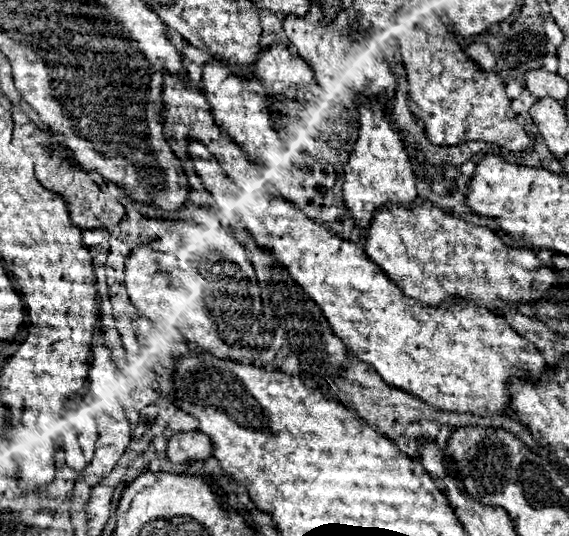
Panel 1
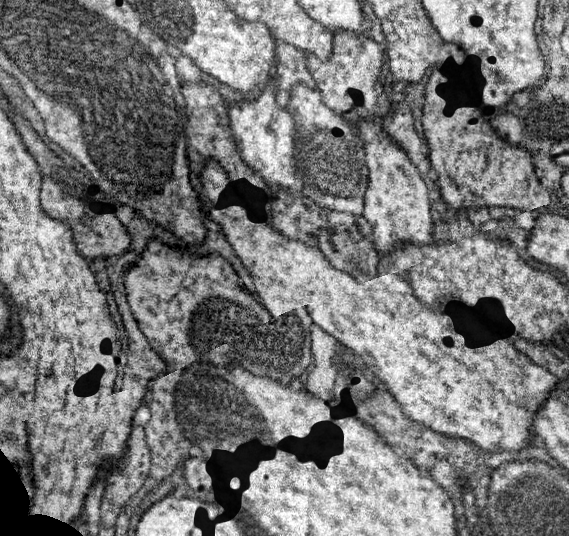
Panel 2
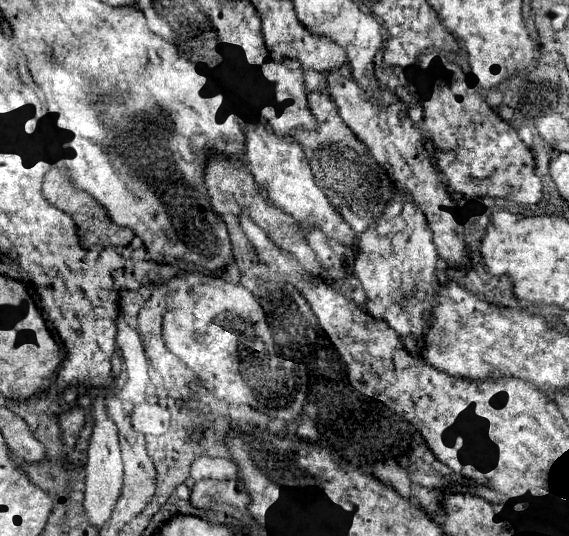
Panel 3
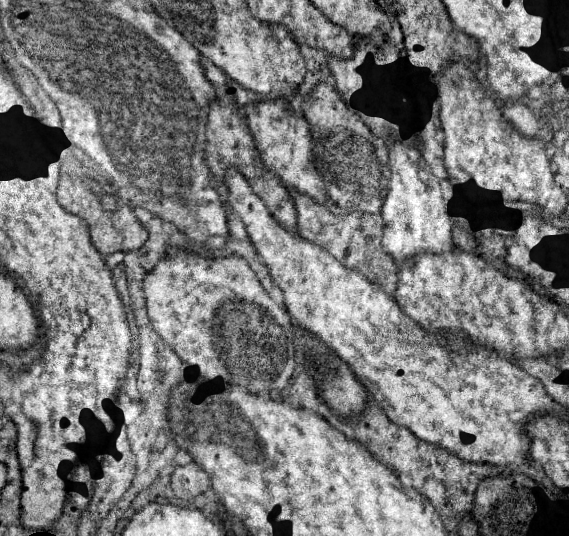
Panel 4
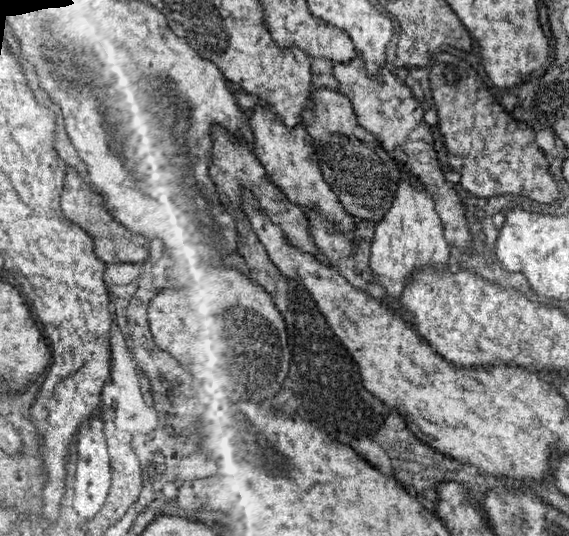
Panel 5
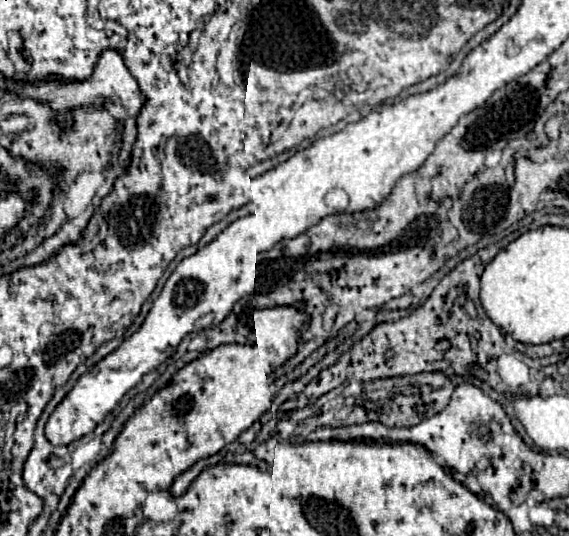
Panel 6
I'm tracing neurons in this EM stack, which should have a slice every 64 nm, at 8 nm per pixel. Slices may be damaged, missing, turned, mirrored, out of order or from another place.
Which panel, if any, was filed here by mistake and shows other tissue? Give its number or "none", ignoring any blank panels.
6

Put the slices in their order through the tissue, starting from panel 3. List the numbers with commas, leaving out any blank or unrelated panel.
3, 5, 1, 4, 2

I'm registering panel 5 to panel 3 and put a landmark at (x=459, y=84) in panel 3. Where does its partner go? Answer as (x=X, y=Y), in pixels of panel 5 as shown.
(x=471, y=83)

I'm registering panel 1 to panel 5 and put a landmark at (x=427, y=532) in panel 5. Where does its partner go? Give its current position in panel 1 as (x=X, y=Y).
(x=424, y=501)

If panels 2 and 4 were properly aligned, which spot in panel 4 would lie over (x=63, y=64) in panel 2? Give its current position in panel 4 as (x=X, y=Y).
(x=80, y=59)

